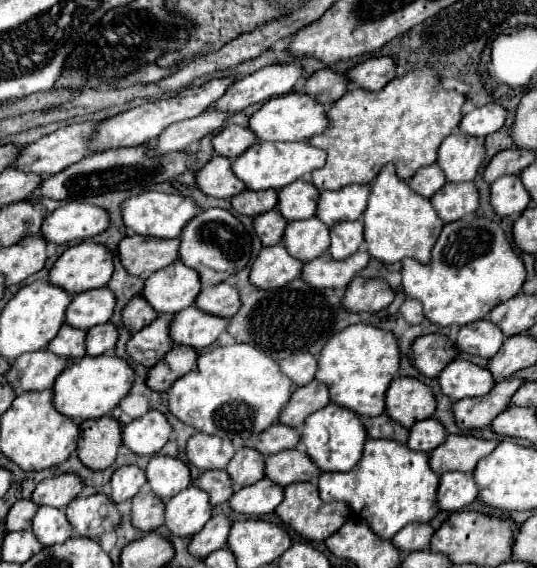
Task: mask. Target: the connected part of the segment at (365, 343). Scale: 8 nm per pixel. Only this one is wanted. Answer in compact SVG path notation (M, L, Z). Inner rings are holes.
M350 325L334 333L318 357L316 381L324 383L330 393L330 401L340 407L348 407L360 417L376 417L384 413L384 393L390 381L396 377L400 363L400 351L392 333L376 329L372 325Z

